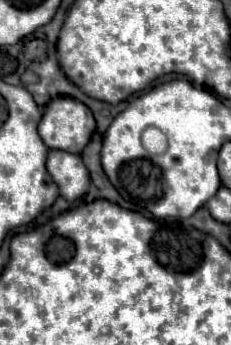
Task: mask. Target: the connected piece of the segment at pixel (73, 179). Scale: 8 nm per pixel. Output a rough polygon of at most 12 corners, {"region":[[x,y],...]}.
{"region":[[51,150],[47,170],[67,202],[89,190],[79,154]]}

